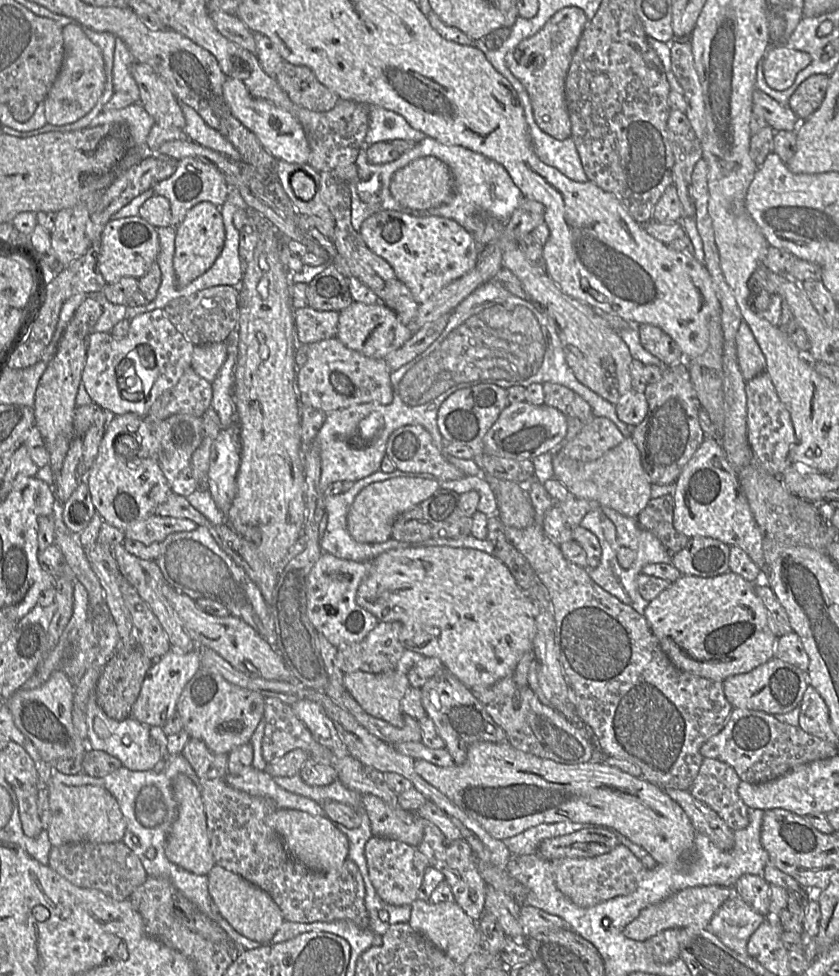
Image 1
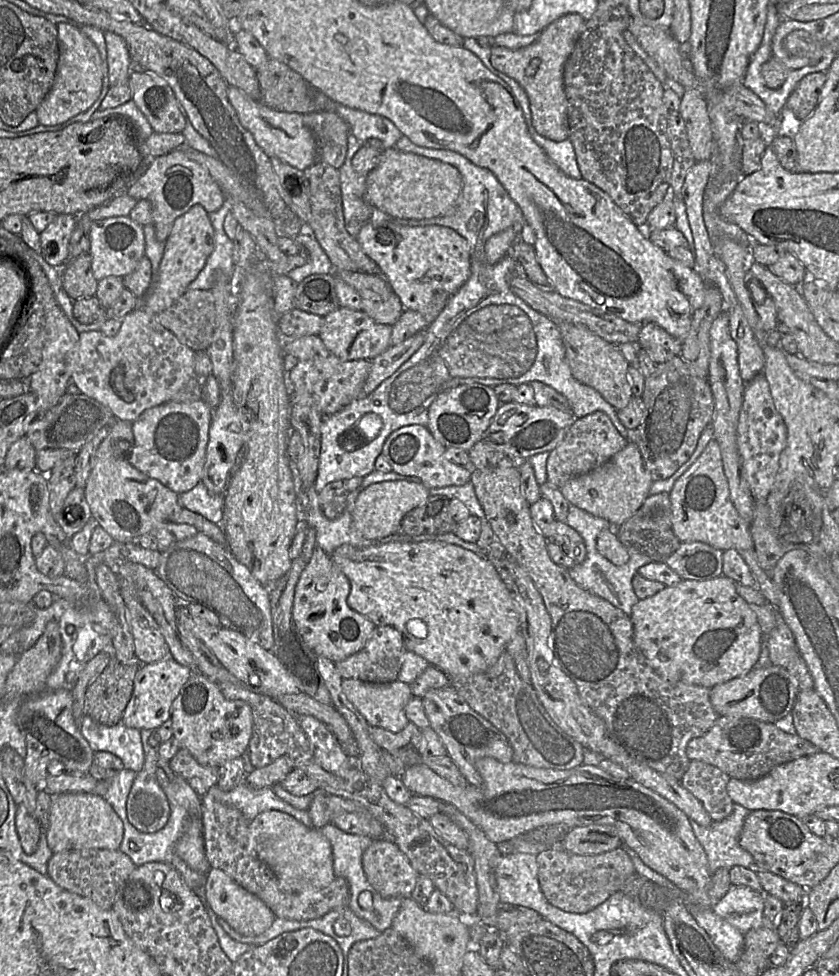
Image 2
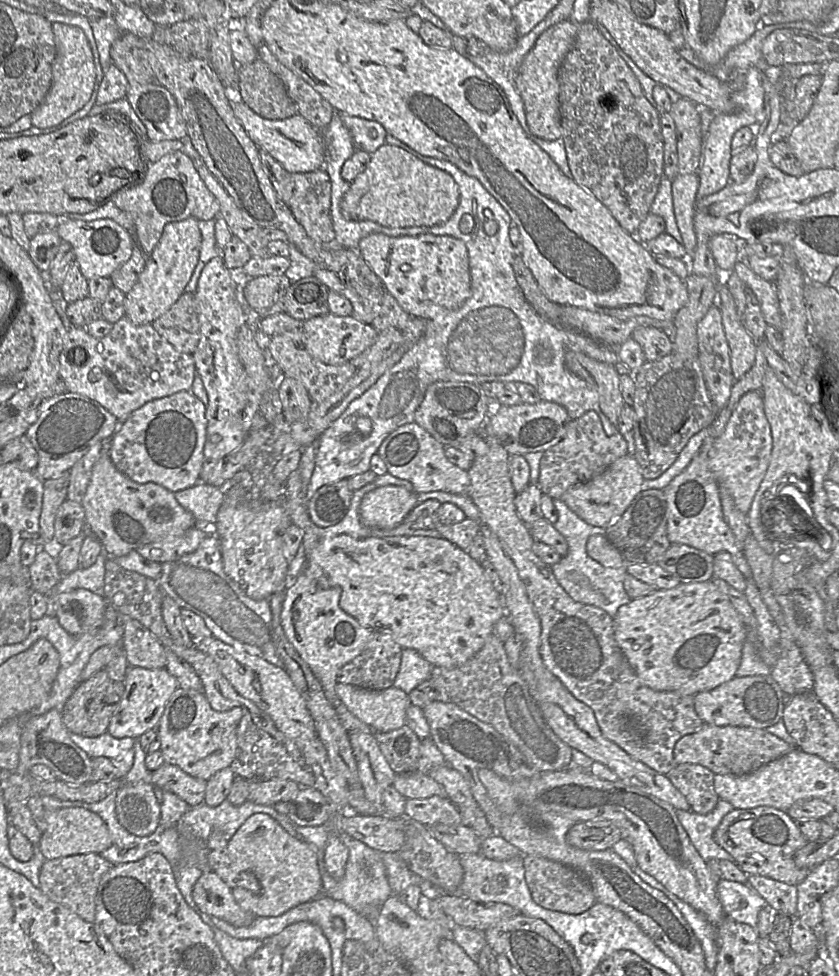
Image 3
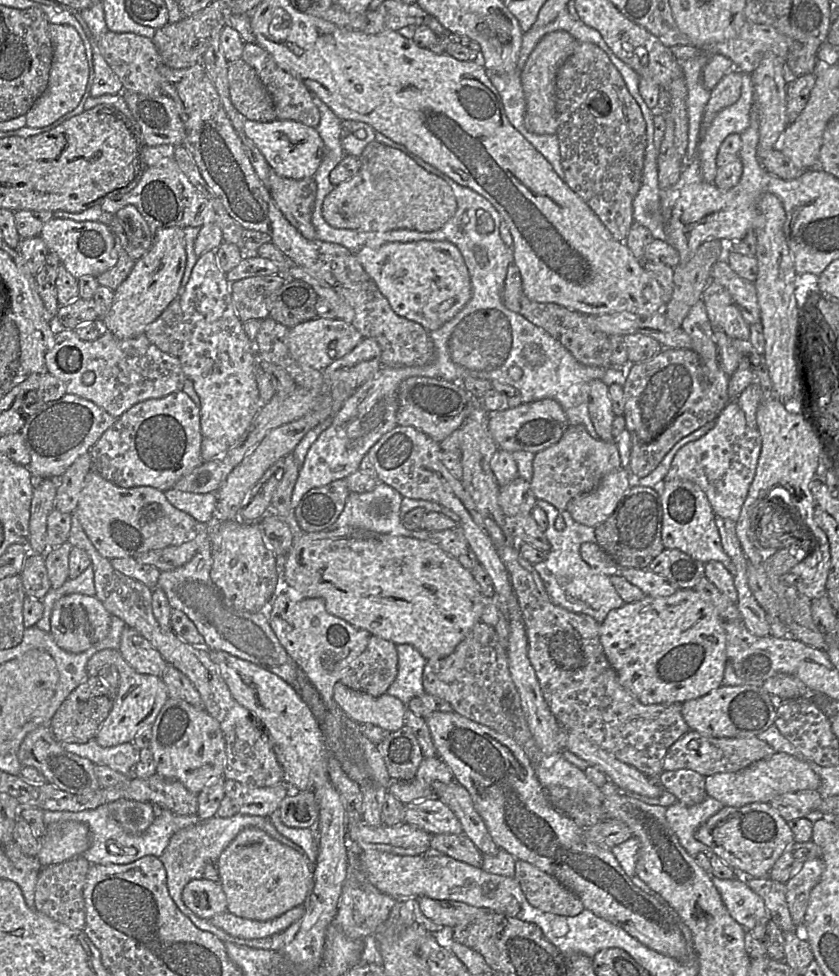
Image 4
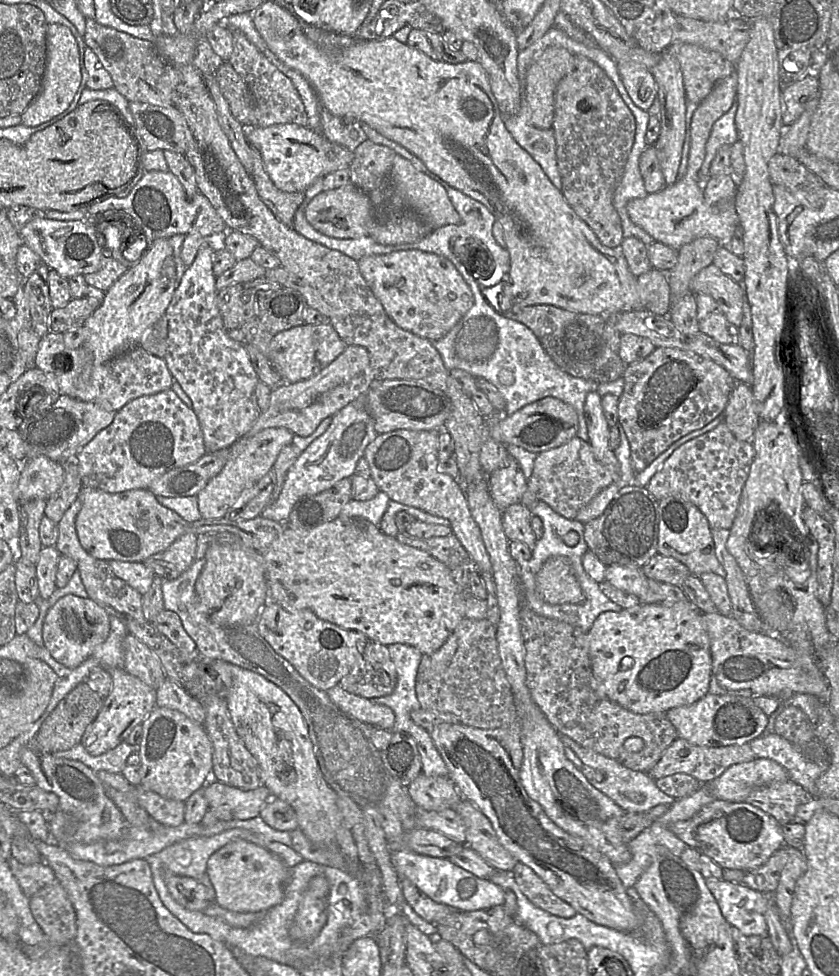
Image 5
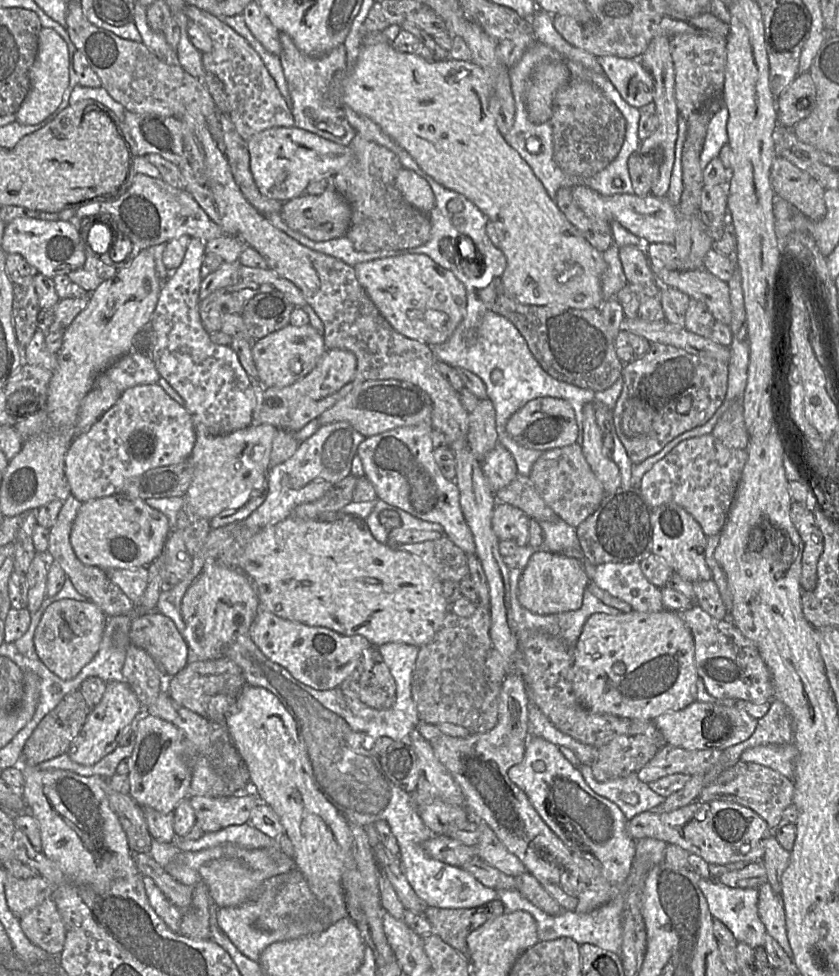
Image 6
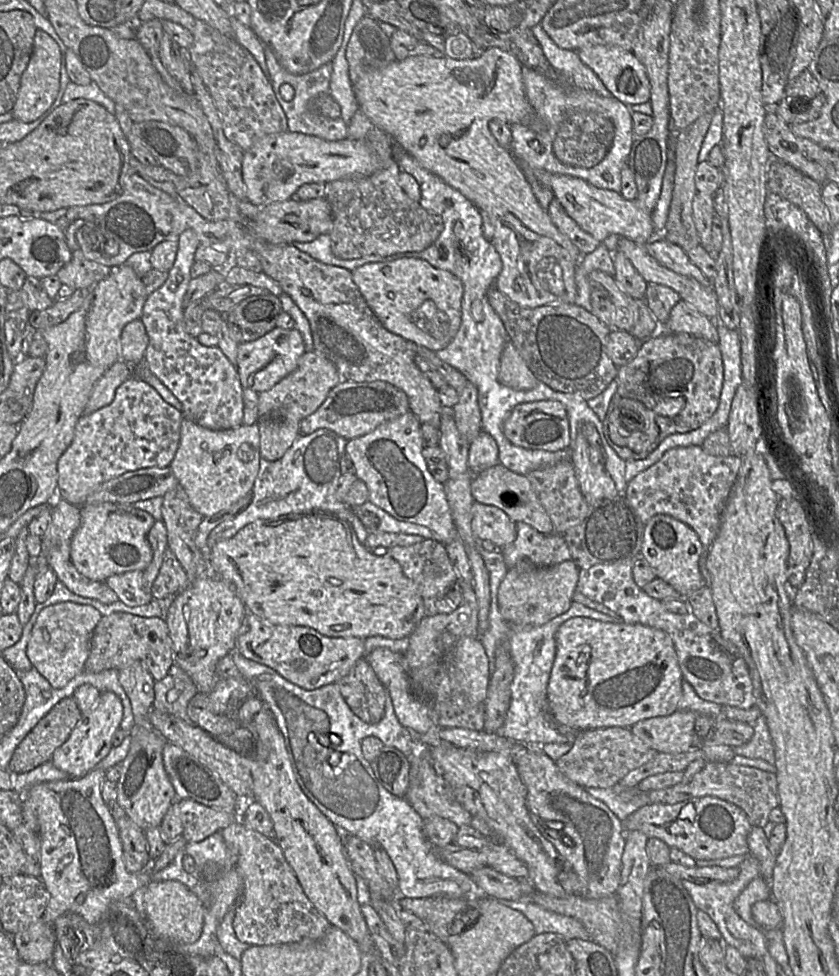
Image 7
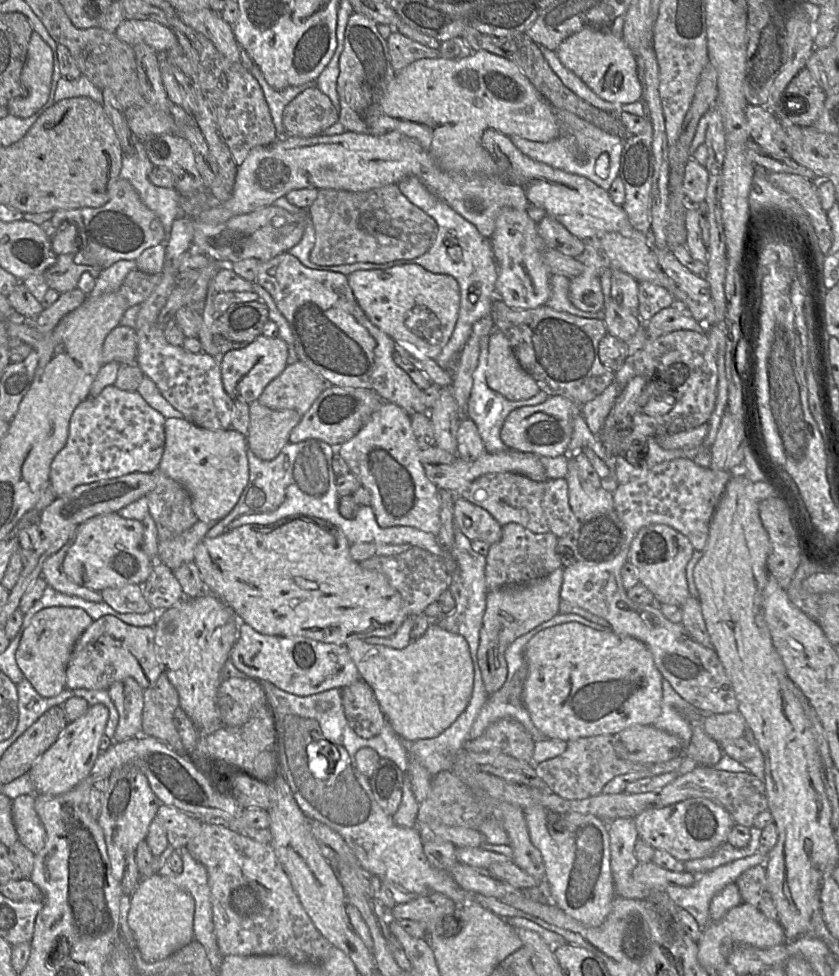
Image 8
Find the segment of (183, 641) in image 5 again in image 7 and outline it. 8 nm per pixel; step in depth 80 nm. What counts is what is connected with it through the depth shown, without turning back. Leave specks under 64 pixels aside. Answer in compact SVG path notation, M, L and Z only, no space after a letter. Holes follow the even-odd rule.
M123 613L103 616L93 631L89 656L83 671L90 673L107 669L120 671L135 661L145 665L156 682L169 673L174 665L173 645L165 620L161 617L145 618Z

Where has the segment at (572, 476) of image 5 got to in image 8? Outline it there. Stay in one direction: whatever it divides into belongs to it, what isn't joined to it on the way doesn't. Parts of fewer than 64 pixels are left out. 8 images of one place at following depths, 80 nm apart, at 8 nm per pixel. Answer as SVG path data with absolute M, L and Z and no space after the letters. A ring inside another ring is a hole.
M566 478L545 481L542 508L550 533L558 538L567 535L580 524L569 505L569 488Z

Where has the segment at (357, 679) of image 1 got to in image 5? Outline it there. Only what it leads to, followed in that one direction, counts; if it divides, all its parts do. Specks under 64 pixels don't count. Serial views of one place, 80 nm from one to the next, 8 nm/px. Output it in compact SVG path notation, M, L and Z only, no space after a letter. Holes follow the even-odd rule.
M340 683L328 690L327 694L341 710L360 722L384 730L391 730L395 723L395 714L390 707L349 693Z

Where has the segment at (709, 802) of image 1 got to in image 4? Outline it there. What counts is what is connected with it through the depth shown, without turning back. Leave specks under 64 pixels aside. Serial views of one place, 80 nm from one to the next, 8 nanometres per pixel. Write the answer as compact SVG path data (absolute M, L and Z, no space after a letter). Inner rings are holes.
M679 769L662 772L658 780L663 789L671 792L680 803L686 806L699 804L708 796L706 778L693 770Z

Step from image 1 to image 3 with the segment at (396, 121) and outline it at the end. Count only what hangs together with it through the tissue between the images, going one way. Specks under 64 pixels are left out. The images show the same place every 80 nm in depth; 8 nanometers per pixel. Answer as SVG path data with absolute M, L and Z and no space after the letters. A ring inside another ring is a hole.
M343 113L340 116L352 136L356 150L360 149L372 155L386 144L388 133L380 123Z

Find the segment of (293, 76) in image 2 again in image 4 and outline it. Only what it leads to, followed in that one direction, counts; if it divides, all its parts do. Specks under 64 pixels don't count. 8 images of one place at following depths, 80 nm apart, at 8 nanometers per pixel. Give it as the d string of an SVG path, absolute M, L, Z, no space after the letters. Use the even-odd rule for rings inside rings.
M241 59L230 61L228 82L231 103L246 119L258 122L277 119L273 99L254 68Z

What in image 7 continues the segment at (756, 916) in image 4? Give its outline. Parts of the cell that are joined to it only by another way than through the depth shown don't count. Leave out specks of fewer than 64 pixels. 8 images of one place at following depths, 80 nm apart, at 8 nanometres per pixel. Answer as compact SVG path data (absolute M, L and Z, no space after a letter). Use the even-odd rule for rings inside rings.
M749 855L739 866L738 877L731 882L710 882L698 884L683 881L699 911L706 913L717 925L722 941L727 947L736 948L746 959L762 959L763 956L770 955L768 940L762 932L762 928L757 928L744 921L734 909L734 901L741 892L760 875L760 863L757 858Z

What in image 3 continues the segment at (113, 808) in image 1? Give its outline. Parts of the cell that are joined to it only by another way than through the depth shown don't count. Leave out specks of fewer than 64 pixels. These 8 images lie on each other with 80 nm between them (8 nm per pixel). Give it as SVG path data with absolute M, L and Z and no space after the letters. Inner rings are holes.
M83 806L58 808L45 812L39 849L46 860L76 854L100 854L112 845L107 825L95 812Z

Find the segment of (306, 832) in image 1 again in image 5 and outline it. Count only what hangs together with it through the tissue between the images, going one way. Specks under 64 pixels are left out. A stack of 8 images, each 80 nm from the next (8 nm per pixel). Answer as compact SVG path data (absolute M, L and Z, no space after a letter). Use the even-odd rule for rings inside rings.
M243 839L232 841L214 853L206 869L216 903L235 913L264 912L280 903L290 872L273 853Z

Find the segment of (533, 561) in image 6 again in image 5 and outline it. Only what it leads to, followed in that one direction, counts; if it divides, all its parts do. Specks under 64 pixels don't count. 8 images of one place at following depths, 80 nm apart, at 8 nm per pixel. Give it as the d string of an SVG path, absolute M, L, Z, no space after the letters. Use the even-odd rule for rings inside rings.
M551 557L536 574L536 590L550 605L578 604L583 600L581 586L565 557Z

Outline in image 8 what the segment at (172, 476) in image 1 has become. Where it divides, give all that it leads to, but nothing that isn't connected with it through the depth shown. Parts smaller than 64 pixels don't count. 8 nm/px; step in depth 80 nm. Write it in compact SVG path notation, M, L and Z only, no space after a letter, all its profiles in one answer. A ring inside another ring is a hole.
M111 385L96 397L88 397L74 410L66 445L56 454L49 481L56 497L61 497L80 485L118 478L127 474L158 471L165 447L165 417L153 409L137 391L125 391Z

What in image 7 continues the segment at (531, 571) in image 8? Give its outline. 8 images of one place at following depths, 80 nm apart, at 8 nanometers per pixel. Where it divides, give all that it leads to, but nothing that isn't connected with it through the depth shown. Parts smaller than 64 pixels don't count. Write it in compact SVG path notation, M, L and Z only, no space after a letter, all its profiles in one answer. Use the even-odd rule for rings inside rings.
M516 522L515 540L500 548L508 569L514 568L522 561L529 561L537 568L548 568L571 559L571 553L562 535L557 533L542 534L524 522Z

